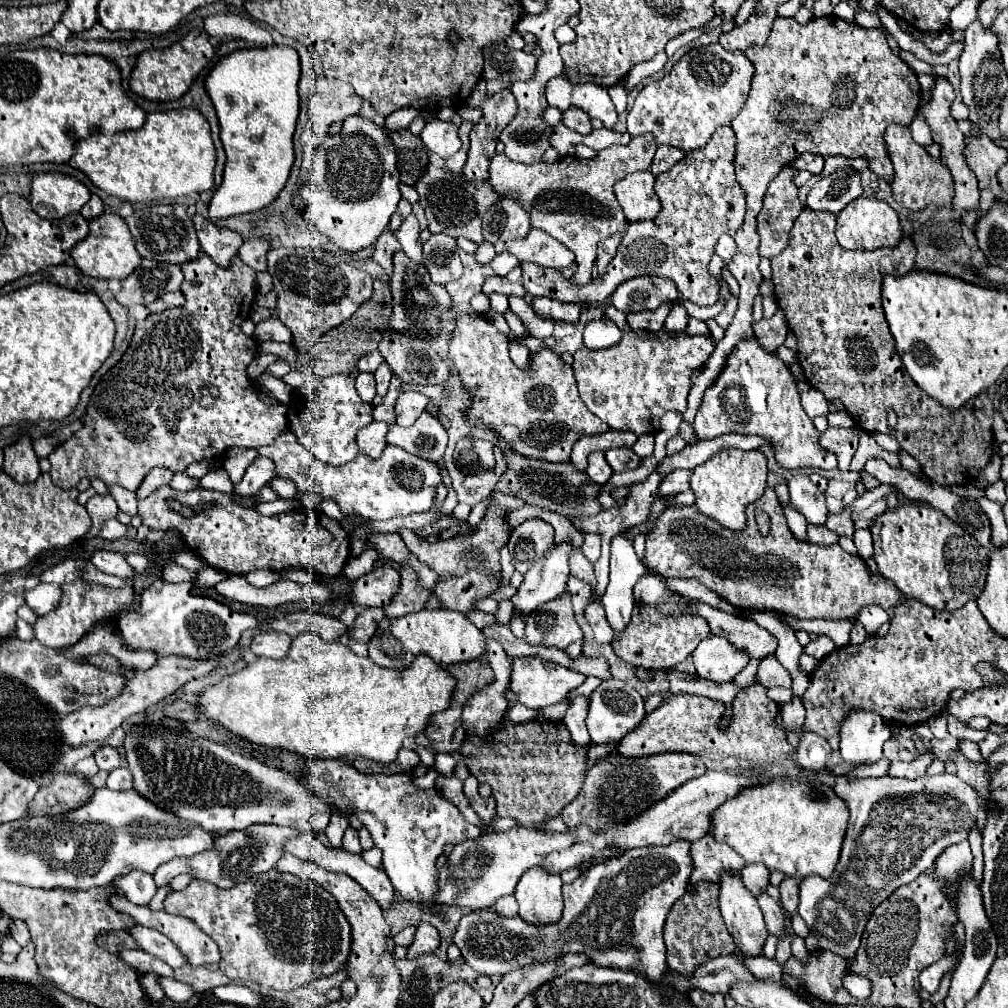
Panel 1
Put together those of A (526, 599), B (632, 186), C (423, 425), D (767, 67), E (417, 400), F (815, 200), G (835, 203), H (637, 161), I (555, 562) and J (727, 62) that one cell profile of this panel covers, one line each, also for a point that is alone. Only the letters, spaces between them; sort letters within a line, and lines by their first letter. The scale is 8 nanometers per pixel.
A I
B
C
D
E
F G
H
J

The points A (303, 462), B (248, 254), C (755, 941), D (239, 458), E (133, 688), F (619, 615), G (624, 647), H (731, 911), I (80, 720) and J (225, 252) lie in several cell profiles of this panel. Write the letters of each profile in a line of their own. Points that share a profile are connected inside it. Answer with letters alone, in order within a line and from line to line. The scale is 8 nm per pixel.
A
B
C H
D
E I
F
G
J

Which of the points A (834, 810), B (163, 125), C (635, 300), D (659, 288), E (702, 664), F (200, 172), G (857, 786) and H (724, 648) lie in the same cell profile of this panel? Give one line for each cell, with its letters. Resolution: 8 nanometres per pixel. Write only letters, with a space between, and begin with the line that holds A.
A
B F
C D
E H
G

